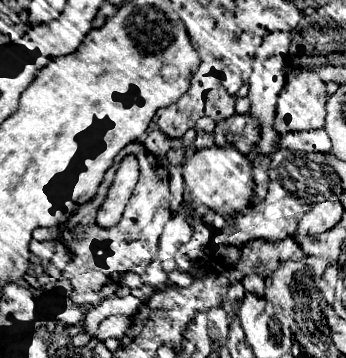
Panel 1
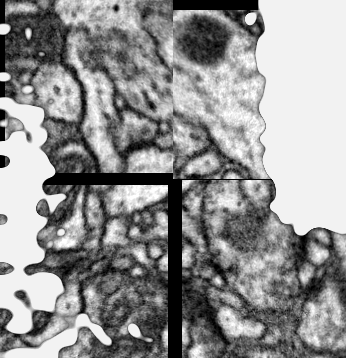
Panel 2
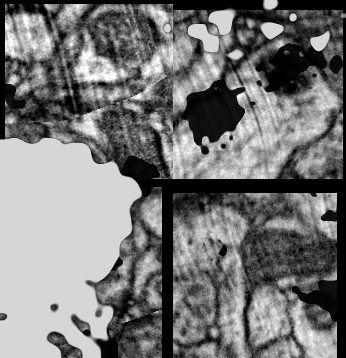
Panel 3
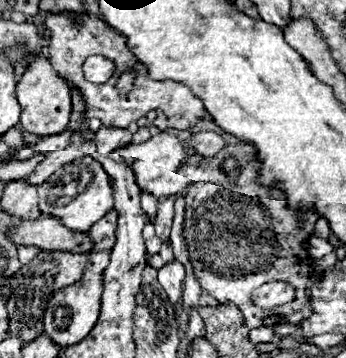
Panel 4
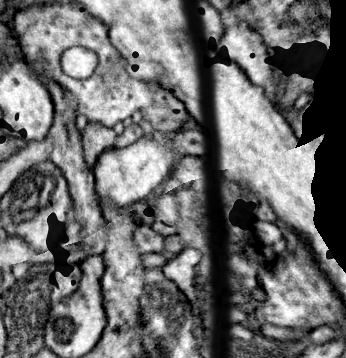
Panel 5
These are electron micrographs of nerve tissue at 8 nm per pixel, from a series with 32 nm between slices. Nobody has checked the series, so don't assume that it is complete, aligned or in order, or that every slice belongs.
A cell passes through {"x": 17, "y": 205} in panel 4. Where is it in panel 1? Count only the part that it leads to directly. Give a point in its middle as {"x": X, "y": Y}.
{"x": 326, "y": 213}

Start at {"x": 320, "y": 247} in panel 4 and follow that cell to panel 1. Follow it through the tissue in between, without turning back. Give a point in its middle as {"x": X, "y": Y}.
{"x": 43, "y": 250}

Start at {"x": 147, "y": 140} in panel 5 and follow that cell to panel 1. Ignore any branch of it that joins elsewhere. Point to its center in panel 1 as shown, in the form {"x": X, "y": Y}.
{"x": 219, "y": 178}

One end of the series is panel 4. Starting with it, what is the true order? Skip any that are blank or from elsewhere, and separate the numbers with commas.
4, 5, 2, 3, 1

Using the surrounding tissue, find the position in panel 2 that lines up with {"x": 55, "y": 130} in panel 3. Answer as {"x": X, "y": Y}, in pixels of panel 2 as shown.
{"x": 72, "y": 286}

